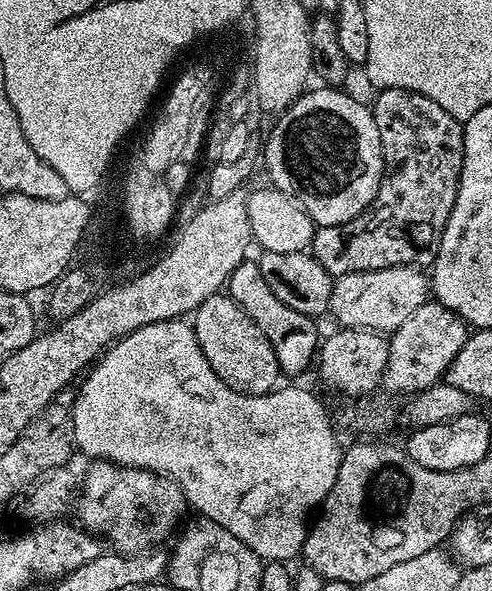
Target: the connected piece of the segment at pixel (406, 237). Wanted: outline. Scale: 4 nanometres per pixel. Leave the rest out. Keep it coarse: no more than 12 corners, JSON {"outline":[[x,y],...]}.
{"outline":[[427,95],[371,101],[385,160],[354,221],[322,225],[335,279],[432,266],[459,191],[462,122]]}

